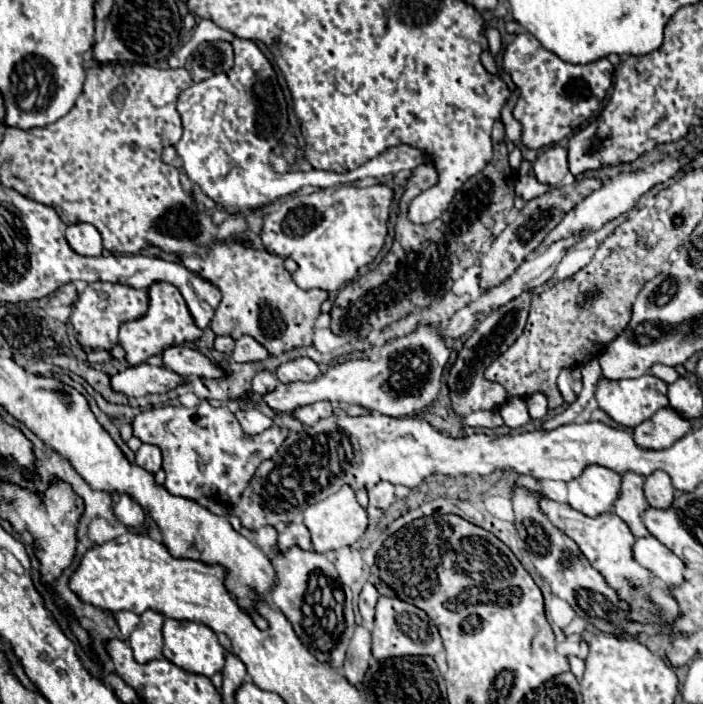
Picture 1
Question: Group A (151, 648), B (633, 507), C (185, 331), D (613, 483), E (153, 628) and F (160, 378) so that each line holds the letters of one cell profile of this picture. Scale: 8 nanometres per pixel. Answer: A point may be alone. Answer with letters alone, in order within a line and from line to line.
A E
B
C
D
F

